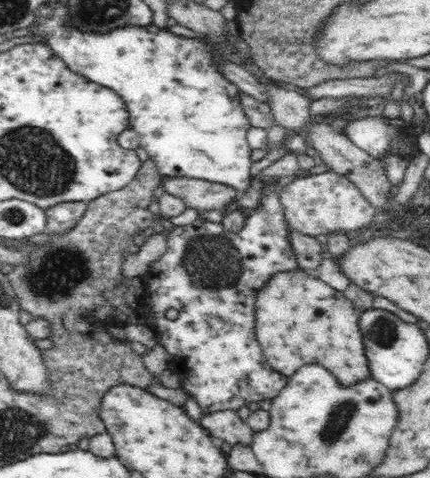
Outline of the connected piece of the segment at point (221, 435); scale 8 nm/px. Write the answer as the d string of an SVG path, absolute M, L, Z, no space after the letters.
M220 411L209 416L203 416L200 425L207 428L209 434L220 442L227 442L231 447L244 446L250 448L254 432L233 411Z

